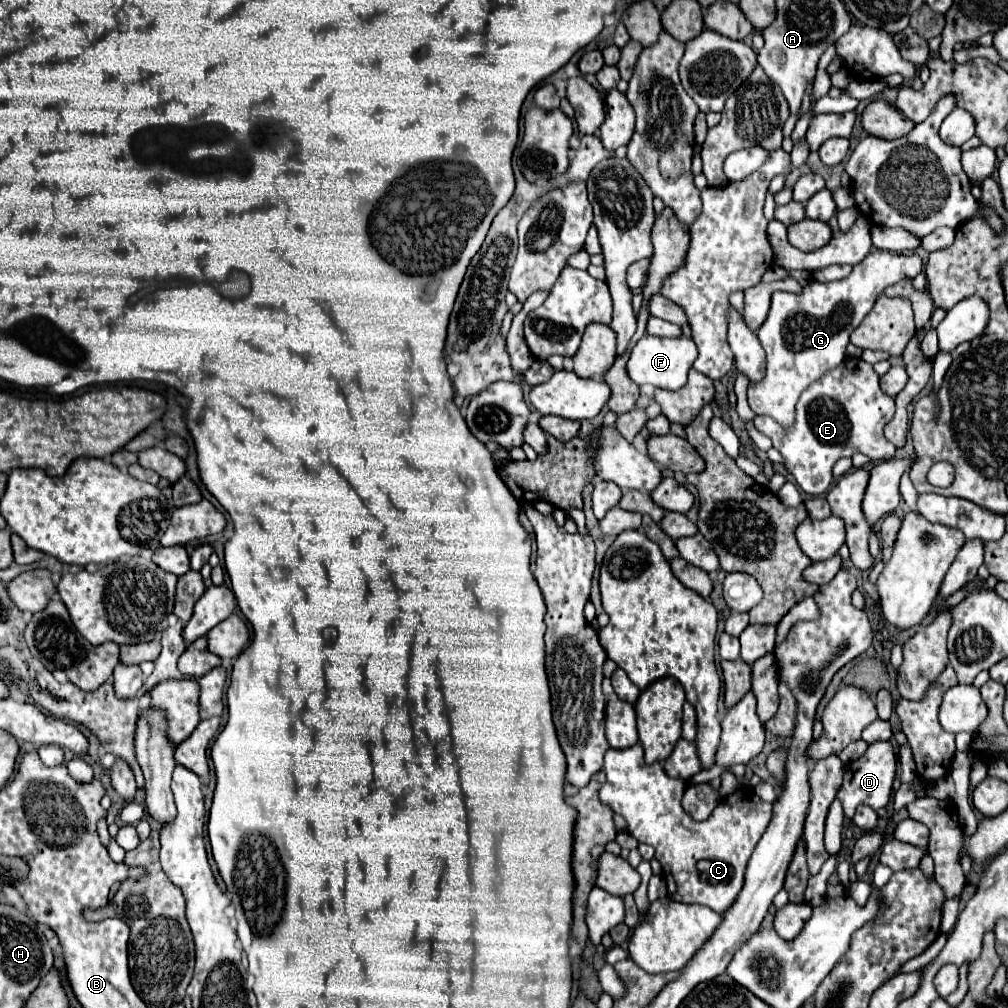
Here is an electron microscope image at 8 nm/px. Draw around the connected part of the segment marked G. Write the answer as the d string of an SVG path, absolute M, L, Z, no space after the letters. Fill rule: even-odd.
M873 251L853 267L849 277L841 281L813 281L809 287L803 287L801 295L775 291L769 317L757 331L767 353L767 373L761 383L749 385L747 389L749 407L755 415L769 415L781 427L791 427L791 423L795 423L795 405L801 393L827 371L843 363L851 331L873 309L883 289L903 279L913 279L921 269L921 257L915 253L901 255L891 251Z

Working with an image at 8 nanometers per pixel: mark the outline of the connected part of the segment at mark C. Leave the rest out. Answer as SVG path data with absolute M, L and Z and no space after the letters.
M639 743L629 749L609 749L603 771L607 775L599 793L603 803L625 817L627 831L639 843L655 847L669 897L679 903L701 903L723 915L743 889L749 857L771 821L773 805L761 801L751 787L741 787L725 797L727 801L721 801L707 821L693 821L681 809L685 781L671 779L661 763L647 765Z

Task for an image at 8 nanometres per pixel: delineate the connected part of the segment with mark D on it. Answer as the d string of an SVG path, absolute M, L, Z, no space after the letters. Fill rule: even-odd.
M891 741L873 743L873 745L869 745L869 749L857 761L847 763L843 785L841 785L839 795L837 795L841 799L841 803L843 803L845 817L851 819L859 805L869 805L875 811L885 809L889 805L889 801L891 801L895 775L897 775L897 755L895 755L895 749L893 749Z

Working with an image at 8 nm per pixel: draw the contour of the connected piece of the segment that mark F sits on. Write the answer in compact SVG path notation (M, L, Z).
M645 335L643 339L637 341L637 345L631 349L631 357L627 363L629 377L637 385L651 383L659 389L671 389L677 391L687 383L687 373L693 367L693 361L697 359L697 347L693 339L679 337L679 339L661 339L653 335Z

